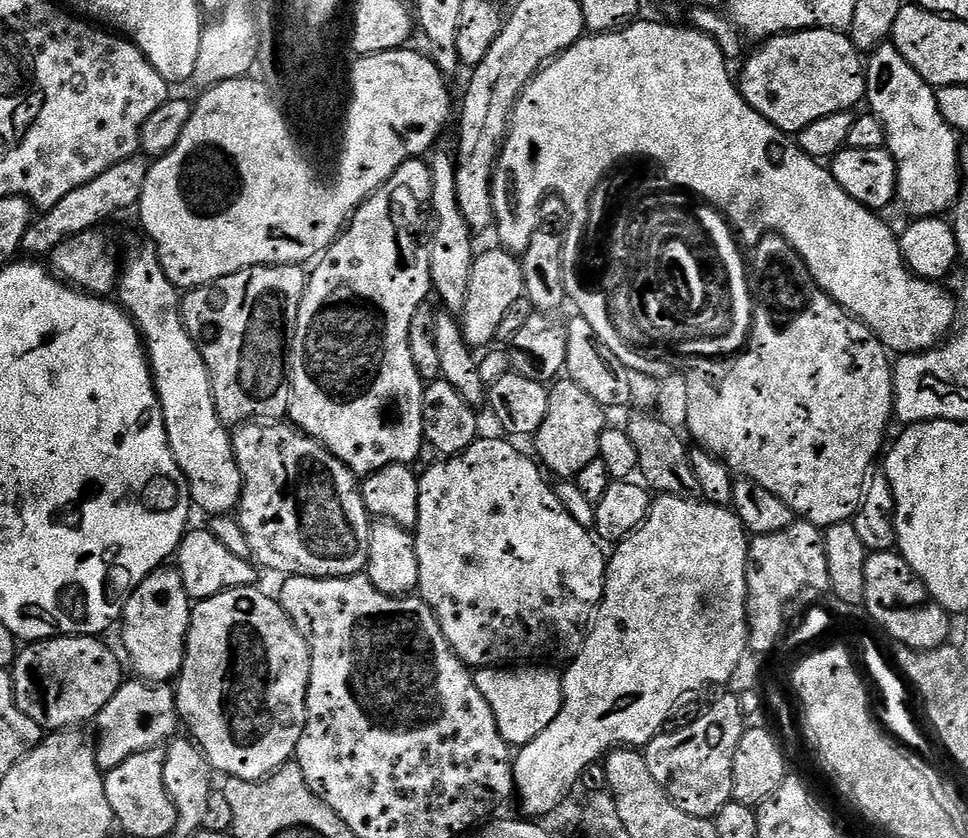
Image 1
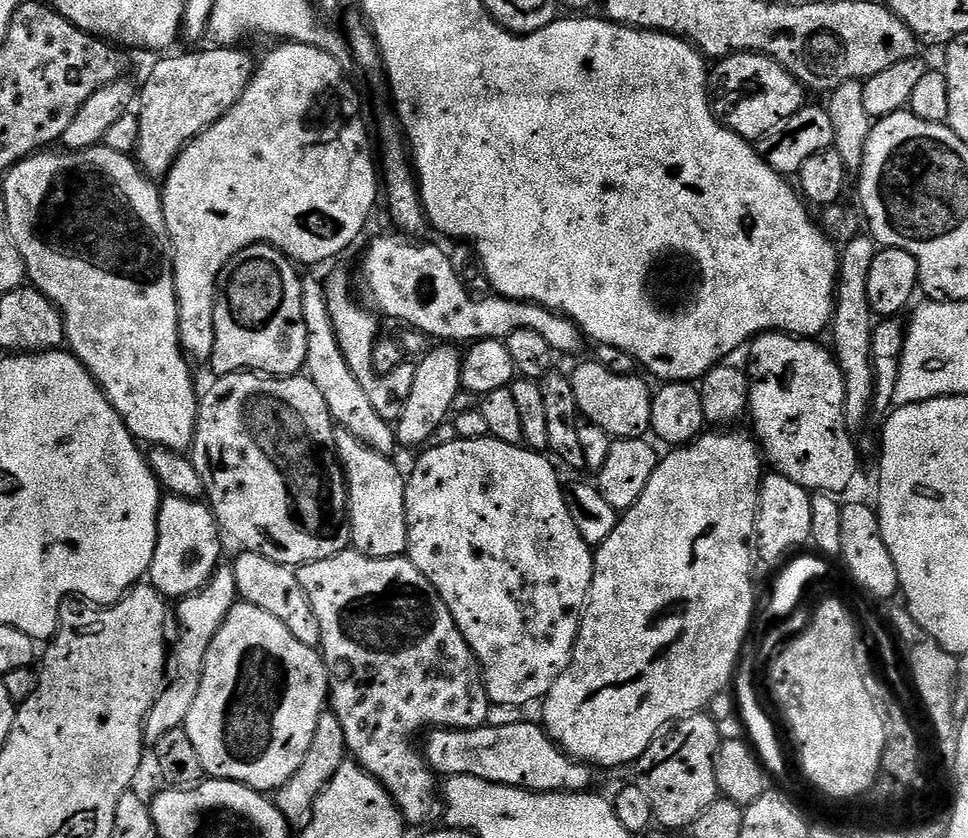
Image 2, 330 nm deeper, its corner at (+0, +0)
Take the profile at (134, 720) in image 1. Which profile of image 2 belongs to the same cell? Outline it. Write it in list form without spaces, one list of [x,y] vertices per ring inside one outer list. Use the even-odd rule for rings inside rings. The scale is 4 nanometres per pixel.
[[[221,566],[212,575],[212,580],[193,596],[183,597],[174,608],[174,624],[180,627],[180,633],[174,636],[174,667],[170,672],[164,692],[158,702],[150,710],[148,720],[144,723],[145,741],[161,740],[170,730],[181,727],[190,714],[190,706],[194,706],[194,698],[198,698],[198,690],[202,682],[202,670],[206,650],[210,650],[210,642],[214,642],[214,634],[226,622],[226,614],[238,603],[234,570],[231,566]]]

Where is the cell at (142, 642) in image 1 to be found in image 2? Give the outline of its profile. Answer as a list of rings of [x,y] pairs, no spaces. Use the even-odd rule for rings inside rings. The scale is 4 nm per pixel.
[[[165,495],[160,502],[158,538],[147,579],[165,598],[193,596],[211,582],[212,575],[221,567],[220,540],[222,529],[207,503]]]

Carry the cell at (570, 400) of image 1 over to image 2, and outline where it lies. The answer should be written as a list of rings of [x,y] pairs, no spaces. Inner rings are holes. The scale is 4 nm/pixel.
[[[588,358],[585,364],[571,369],[570,375],[578,410],[587,423],[606,430],[613,440],[639,440],[651,433],[654,392],[651,387],[648,389],[649,381],[643,375],[615,372],[602,366],[595,358]]]

